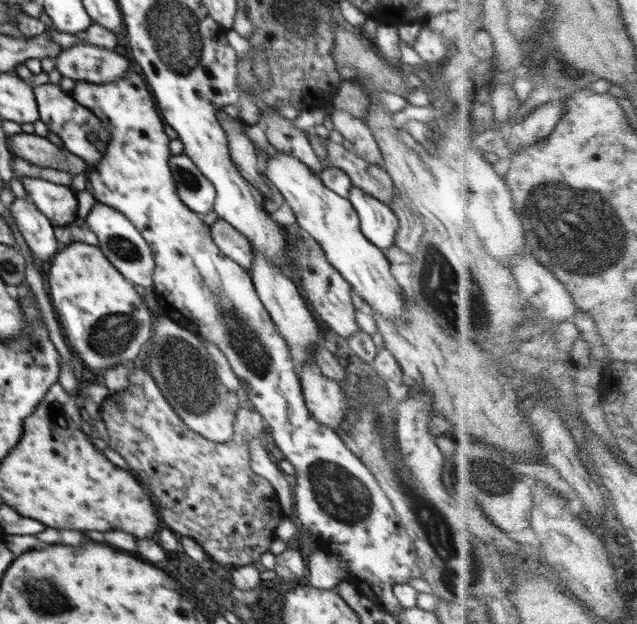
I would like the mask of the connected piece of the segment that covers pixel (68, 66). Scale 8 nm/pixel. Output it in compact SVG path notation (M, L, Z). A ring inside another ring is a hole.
M74 44L63 48L55 58L55 68L75 81L108 83L127 76L130 61L116 51L98 45Z

